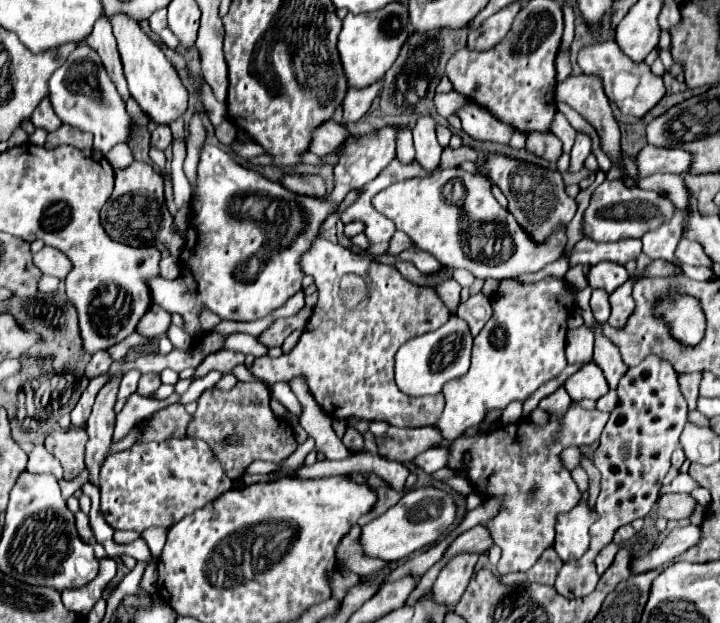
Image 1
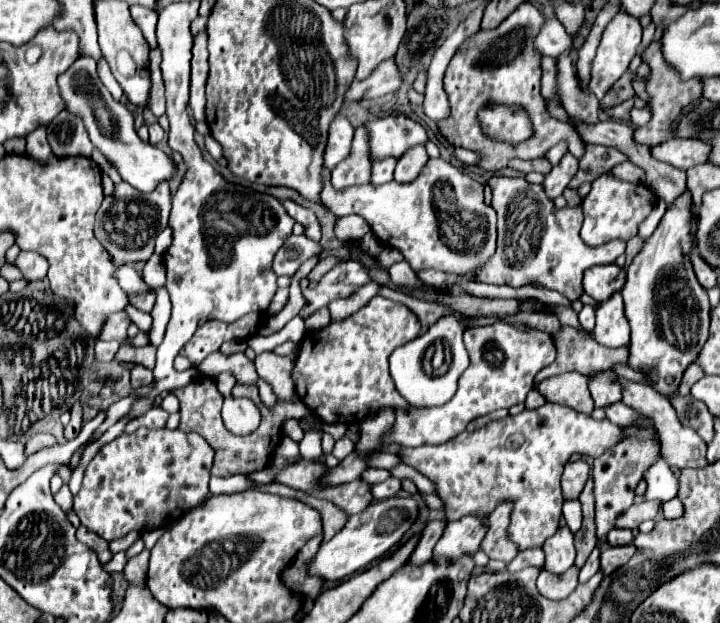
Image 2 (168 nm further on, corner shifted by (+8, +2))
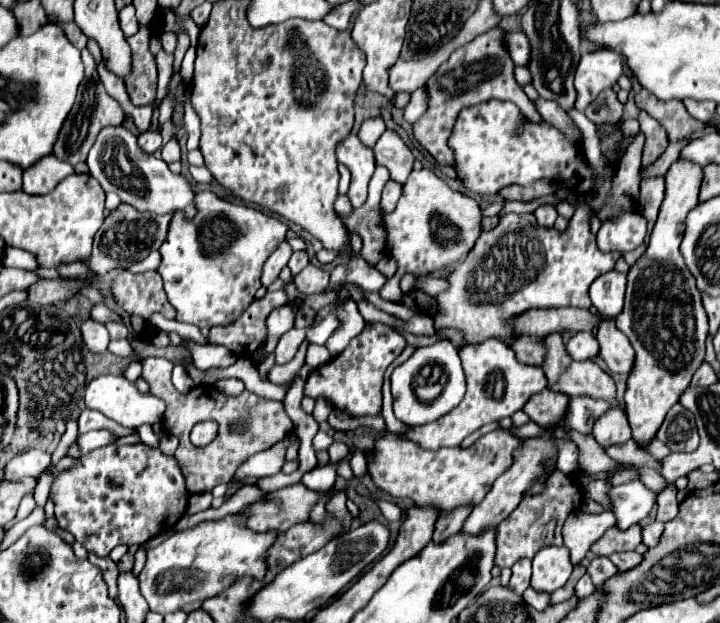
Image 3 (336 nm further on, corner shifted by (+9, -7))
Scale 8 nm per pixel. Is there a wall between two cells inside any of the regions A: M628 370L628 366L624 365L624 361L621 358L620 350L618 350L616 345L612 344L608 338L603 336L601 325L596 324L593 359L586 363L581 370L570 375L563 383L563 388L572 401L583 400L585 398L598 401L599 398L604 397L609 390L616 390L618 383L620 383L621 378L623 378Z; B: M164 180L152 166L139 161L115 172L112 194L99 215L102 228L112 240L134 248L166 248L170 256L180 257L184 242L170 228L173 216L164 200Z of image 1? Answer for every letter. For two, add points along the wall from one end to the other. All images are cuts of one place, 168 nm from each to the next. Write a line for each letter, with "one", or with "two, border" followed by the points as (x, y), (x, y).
A: two, border (592, 359), (603, 374), (609, 389)
B: one

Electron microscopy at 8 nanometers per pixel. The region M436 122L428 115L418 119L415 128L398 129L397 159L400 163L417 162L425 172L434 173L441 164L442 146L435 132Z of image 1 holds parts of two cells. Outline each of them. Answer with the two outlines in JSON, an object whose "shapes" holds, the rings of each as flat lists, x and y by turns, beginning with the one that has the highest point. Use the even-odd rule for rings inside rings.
{"shapes":[[[430,115,423,116,418,119,415,128,411,131,415,151,414,161,425,172,429,173,439,170,443,152,436,136,436,125,436,122]],[[398,129,397,159,400,163,409,164,414,161,415,151,413,134,410,129]]]}

